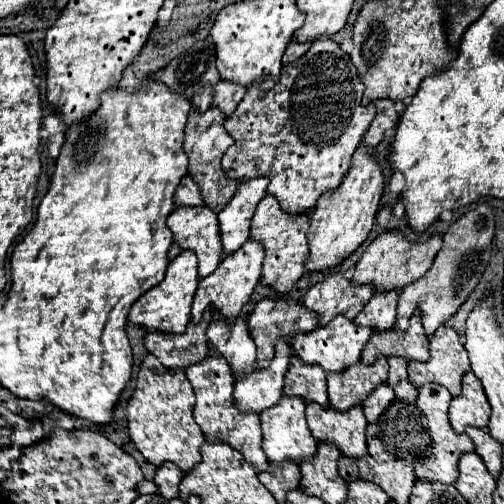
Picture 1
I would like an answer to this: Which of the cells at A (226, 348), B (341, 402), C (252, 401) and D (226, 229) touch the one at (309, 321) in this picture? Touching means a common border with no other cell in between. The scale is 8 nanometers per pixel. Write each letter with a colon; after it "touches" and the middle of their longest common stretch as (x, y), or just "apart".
A: touches (253, 342)
B: apart
C: touches (274, 352)
D: apart

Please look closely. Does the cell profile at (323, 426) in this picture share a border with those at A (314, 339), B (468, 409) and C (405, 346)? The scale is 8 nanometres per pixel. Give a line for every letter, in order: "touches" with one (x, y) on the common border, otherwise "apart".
A: apart
B: apart
C: apart

